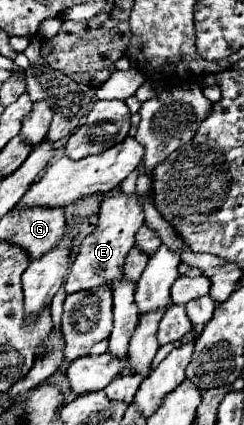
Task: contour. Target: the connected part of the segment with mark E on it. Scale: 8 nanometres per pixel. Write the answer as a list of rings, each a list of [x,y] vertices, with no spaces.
[[[123,191],[117,195],[105,197],[99,209],[99,223],[91,235],[83,239],[79,245],[79,253],[73,261],[73,267],[65,281],[67,295],[77,291],[91,291],[95,287],[113,287],[119,279],[123,279],[123,265],[127,253],[135,247],[135,235],[143,225],[143,209],[137,203],[137,197],[127,197]]]

